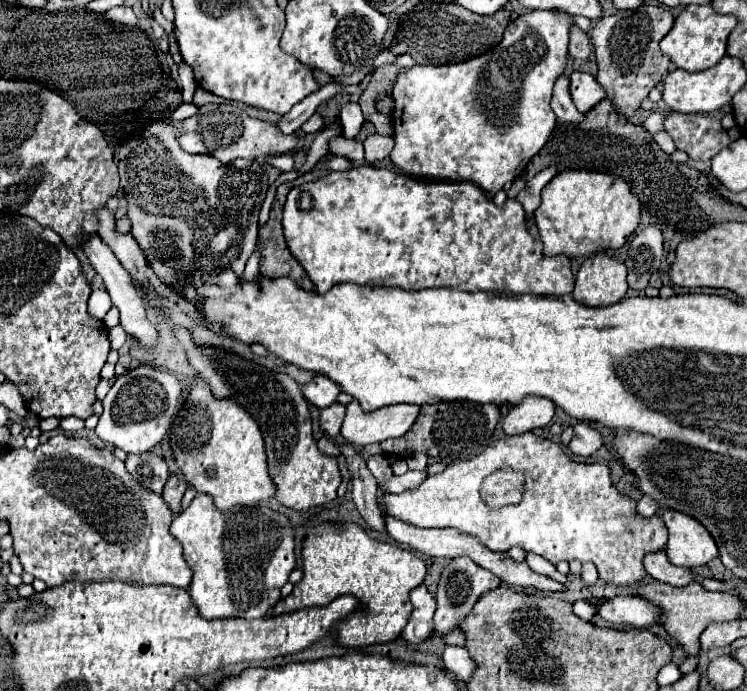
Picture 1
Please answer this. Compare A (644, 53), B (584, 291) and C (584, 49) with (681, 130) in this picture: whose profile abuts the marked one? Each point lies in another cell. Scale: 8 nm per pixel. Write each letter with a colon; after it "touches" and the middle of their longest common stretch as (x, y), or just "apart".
A: apart
B: apart
C: apart

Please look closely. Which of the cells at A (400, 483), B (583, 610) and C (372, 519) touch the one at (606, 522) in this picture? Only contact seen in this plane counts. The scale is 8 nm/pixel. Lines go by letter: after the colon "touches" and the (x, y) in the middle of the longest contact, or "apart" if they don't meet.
A: touches (405, 490)
B: apart
C: touches (379, 505)

